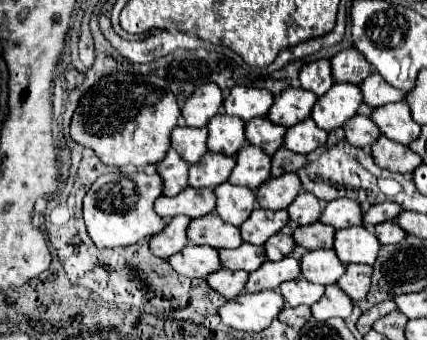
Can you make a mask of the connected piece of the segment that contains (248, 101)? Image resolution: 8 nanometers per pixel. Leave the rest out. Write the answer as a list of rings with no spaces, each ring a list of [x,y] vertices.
[[[235,86],[229,90],[229,96],[223,100],[223,110],[229,116],[237,116],[245,122],[257,116],[265,116],[273,104],[273,94],[259,88]]]

